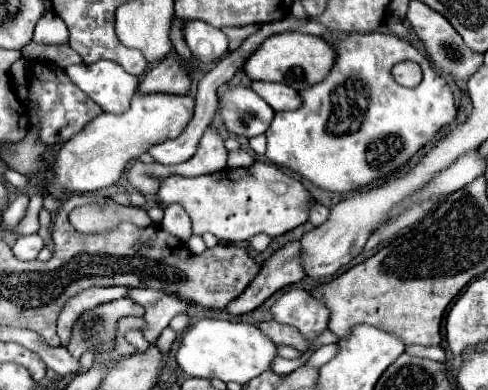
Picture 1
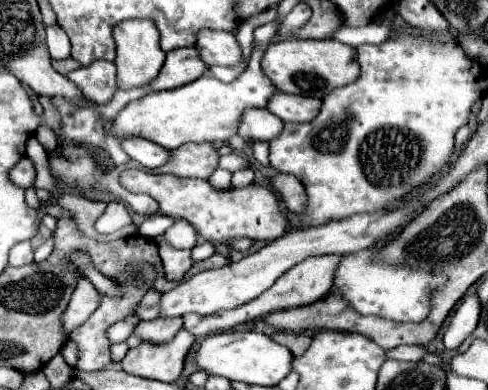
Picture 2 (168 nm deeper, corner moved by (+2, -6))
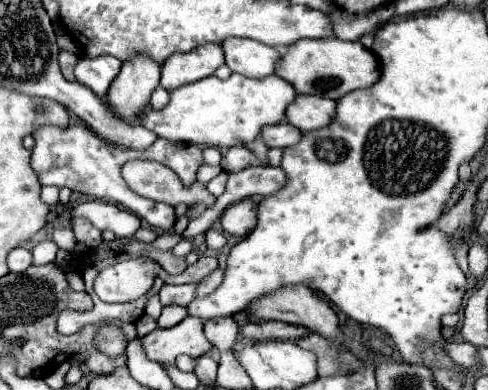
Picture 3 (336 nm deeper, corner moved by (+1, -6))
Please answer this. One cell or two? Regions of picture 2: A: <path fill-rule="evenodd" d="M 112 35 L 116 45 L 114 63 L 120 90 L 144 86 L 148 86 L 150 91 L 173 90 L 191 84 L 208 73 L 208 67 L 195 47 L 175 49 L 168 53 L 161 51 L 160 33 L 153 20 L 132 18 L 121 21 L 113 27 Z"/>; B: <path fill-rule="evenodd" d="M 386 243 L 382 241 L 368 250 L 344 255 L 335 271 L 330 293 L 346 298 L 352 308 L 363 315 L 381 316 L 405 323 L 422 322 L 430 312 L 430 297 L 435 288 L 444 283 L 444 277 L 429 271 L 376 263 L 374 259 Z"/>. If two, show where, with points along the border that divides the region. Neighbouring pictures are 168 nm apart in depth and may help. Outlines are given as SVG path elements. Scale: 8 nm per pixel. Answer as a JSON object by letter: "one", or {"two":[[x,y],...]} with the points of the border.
{"A":{"two":[[166,53],[164,62],[148,85]]},"B":"one"}

